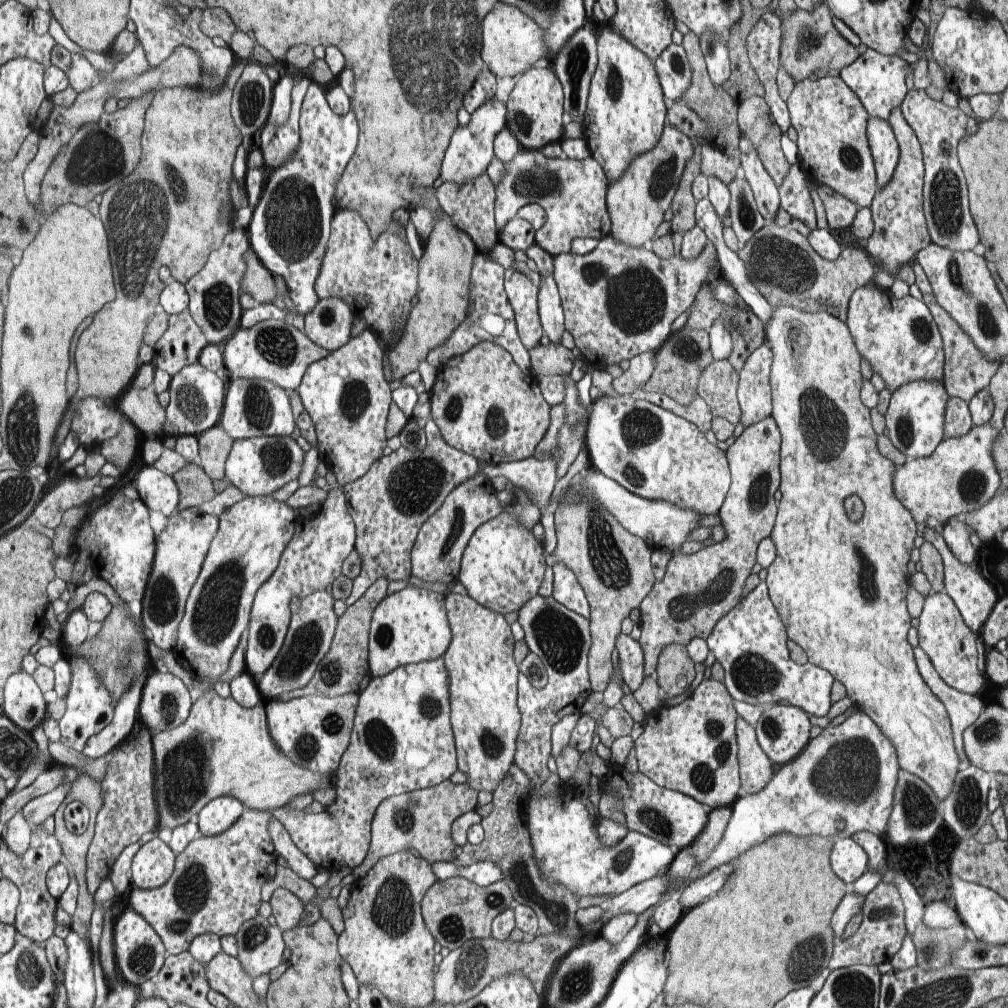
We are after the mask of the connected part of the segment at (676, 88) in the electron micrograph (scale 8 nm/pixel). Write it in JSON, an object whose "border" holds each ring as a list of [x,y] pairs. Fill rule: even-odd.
{"border":[[[672,42],[670,47],[654,60],[656,72],[663,84],[664,96],[670,102],[678,102],[690,86],[690,63],[682,44]]]}

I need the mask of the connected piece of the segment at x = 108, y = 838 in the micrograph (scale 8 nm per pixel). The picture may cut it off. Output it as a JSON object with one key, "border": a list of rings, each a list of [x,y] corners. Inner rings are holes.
{"border":[[[148,727],[127,740],[123,746],[113,749],[105,757],[108,769],[102,779],[104,804],[98,812],[95,836],[91,840],[86,856],[86,882],[90,894],[98,890],[104,878],[109,878],[116,859],[132,843],[137,843],[144,834],[159,828],[159,805],[156,804],[155,754]]]}

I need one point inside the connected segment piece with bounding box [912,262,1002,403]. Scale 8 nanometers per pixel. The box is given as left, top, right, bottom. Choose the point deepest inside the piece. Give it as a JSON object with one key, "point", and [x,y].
{"point":[966,371]}

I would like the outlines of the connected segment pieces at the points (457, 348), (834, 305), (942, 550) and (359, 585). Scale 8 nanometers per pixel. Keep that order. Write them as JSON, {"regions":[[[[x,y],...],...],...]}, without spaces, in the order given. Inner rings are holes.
{"regions":[[[[477,252],[471,272],[471,296],[467,319],[464,320],[464,324],[456,328],[456,332],[442,346],[438,346],[428,354],[426,362],[434,368],[439,368],[453,356],[464,354],[483,341],[500,344],[504,350],[511,353],[525,373],[532,375],[532,356],[519,336],[514,306],[506,291],[506,269],[492,260],[488,254]]],[[[774,222],[765,224],[736,254],[746,263],[752,286],[756,286],[756,290],[773,307],[793,306],[802,312],[827,312],[845,323],[850,297],[875,275],[865,250],[844,248],[836,260],[826,260],[810,246],[807,237],[792,229],[790,224],[786,227],[778,226]]],[[[922,526],[922,529],[921,533],[924,540],[932,542],[942,557],[945,591],[948,592],[948,596],[954,600],[954,604],[958,607],[966,626],[969,626],[974,634],[980,633],[994,605],[998,602],[999,598],[998,595],[996,595],[996,591],[994,591],[994,588],[992,588],[988,581],[982,576],[975,564],[962,564],[962,562],[954,556],[954,552],[948,548],[948,544],[946,544],[946,540],[944,540],[944,536],[940,532],[936,532],[936,530],[928,528],[928,526]]],[[[433,419],[427,421],[425,432],[427,442],[424,450],[412,452],[410,449],[400,446],[388,456],[380,457],[362,478],[342,486],[355,521],[355,551],[362,558],[361,573],[353,580],[350,596],[345,600],[347,606],[358,602],[366,594],[368,588],[380,578],[386,578],[390,582],[410,578],[410,550],[415,546],[415,541],[418,539],[423,524],[435,512],[439,511],[439,508],[446,502],[447,496],[459,484],[474,478],[476,474],[480,474],[482,471],[475,456],[456,450],[444,440],[442,430],[438,428]]]]}

